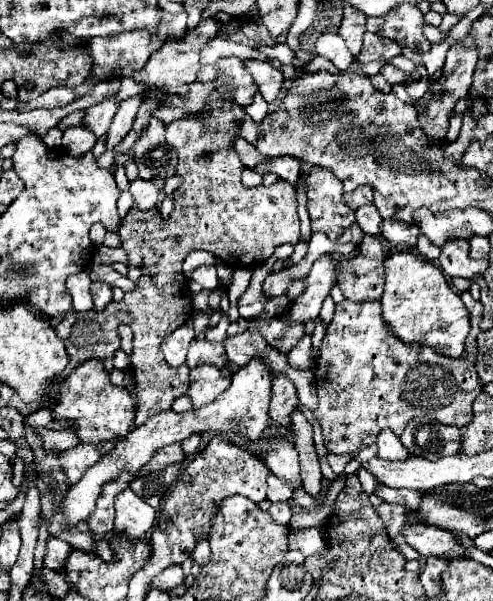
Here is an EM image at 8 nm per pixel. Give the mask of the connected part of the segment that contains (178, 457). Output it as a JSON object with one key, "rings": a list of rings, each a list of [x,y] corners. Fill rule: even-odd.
{"rings":[[[173,443],[165,449],[157,449],[157,453],[149,461],[149,465],[151,465],[153,471],[163,471],[165,467],[169,467],[173,463],[181,463],[181,461],[185,461],[185,453],[181,451],[179,443]]]}

